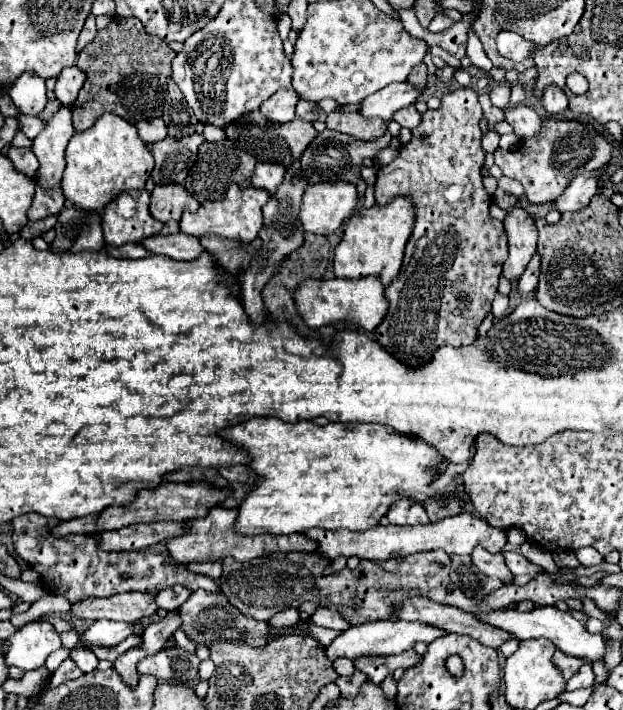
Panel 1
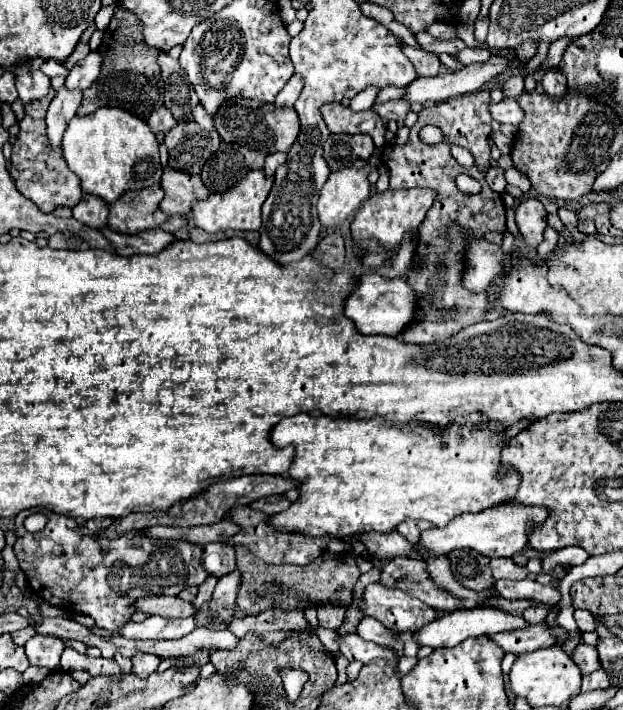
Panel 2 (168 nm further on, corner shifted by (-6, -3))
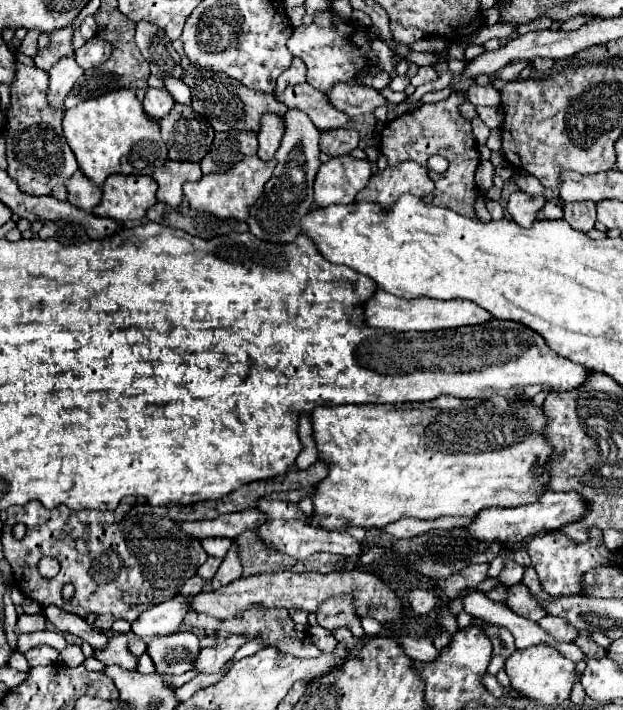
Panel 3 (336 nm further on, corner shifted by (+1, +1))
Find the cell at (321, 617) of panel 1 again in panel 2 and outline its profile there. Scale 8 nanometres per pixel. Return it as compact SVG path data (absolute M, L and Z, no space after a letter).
M364 617L360 623L358 623L358 627L356 627L356 633L362 637L362 639L366 639L366 641L376 641L378 645L388 645L388 647L392 647L400 657L404 655L402 653L402 643L400 641L392 641L392 633L390 633L390 629L386 629L382 623L378 623L378 619L370 619L370 617Z

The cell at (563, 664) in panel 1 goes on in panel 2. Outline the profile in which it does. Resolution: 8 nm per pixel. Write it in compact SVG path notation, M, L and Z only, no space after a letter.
M580 643L574 651L572 651L572 661L580 667L582 675L590 675L592 671L600 669L600 661L598 661L598 653L596 647L590 647L586 643Z

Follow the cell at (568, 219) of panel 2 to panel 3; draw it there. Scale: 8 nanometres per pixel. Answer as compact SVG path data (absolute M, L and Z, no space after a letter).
M517 191L509 197L507 211L515 223L521 227L531 227L543 205L545 198L542 195L527 195L523 191Z

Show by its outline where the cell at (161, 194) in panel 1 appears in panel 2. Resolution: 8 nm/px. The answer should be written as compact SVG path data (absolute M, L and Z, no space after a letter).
M170 167L164 169L162 181L164 199L160 203L160 211L166 215L182 215L190 213L194 201L202 201L210 195L210 191L202 185L200 175L186 175L182 171L174 171Z

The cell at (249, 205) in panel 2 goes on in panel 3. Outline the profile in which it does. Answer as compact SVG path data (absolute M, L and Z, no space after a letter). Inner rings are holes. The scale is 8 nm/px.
M251 155L241 159L241 163L237 163L229 171L205 173L199 181L185 183L183 191L185 191L185 197L189 199L189 205L197 211L209 211L219 219L245 221L249 215L249 207L261 197L263 185L267 183L267 179L271 179L275 165L277 165L277 159L261 161L257 155ZM227 179L243 179L243 181L227 181Z

